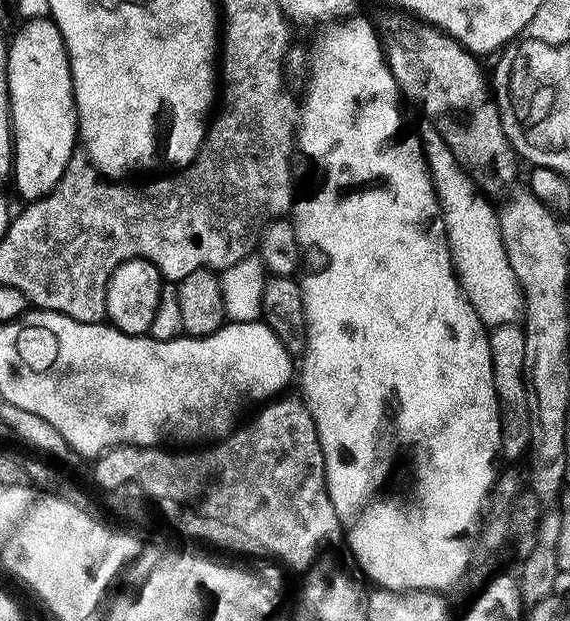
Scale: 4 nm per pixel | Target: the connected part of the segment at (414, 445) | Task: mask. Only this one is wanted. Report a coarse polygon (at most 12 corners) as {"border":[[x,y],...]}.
{"border":[[368,22],[312,42],[298,382],[359,573],[468,570],[500,415]]}

